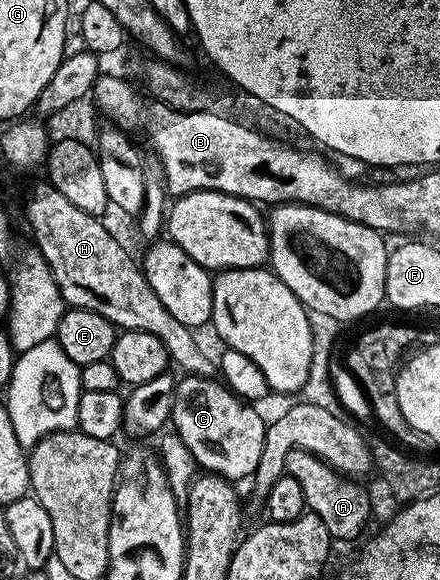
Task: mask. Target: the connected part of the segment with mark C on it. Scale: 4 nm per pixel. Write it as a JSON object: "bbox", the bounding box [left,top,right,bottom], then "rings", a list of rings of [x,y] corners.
{"bbox":[170,376,266,480],"rings":[[[184,376],[177,381],[170,419],[171,429],[180,437],[182,444],[186,444],[192,454],[192,461],[201,471],[220,474],[229,480],[251,479],[258,468],[258,460],[262,460],[266,418],[256,411],[255,405],[232,393],[223,381],[215,382],[214,379],[212,376]]]}

